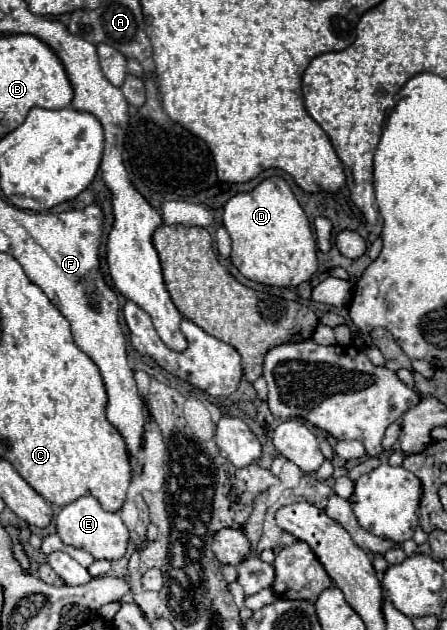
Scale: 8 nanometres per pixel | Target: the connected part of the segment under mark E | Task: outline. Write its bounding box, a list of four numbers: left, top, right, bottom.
[55,495,129,561]

